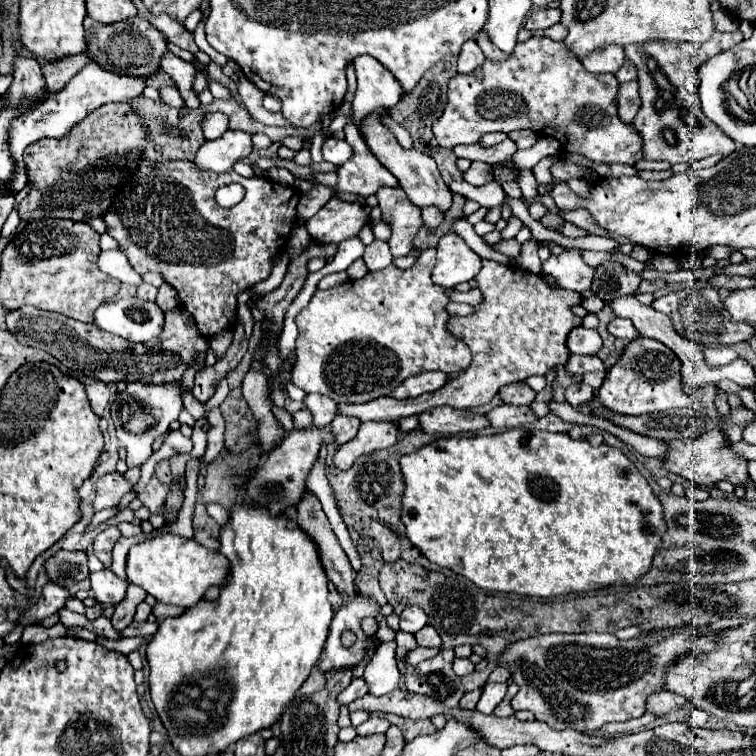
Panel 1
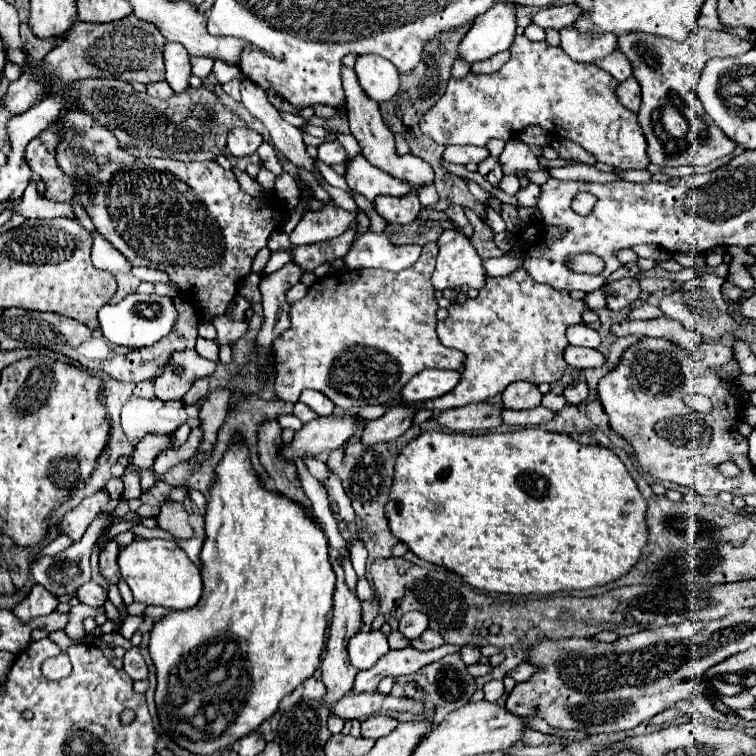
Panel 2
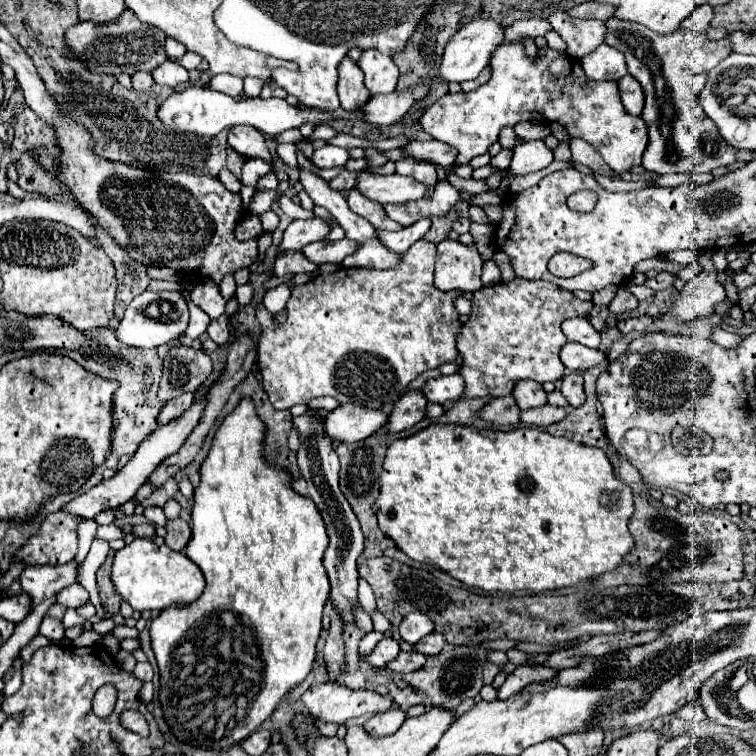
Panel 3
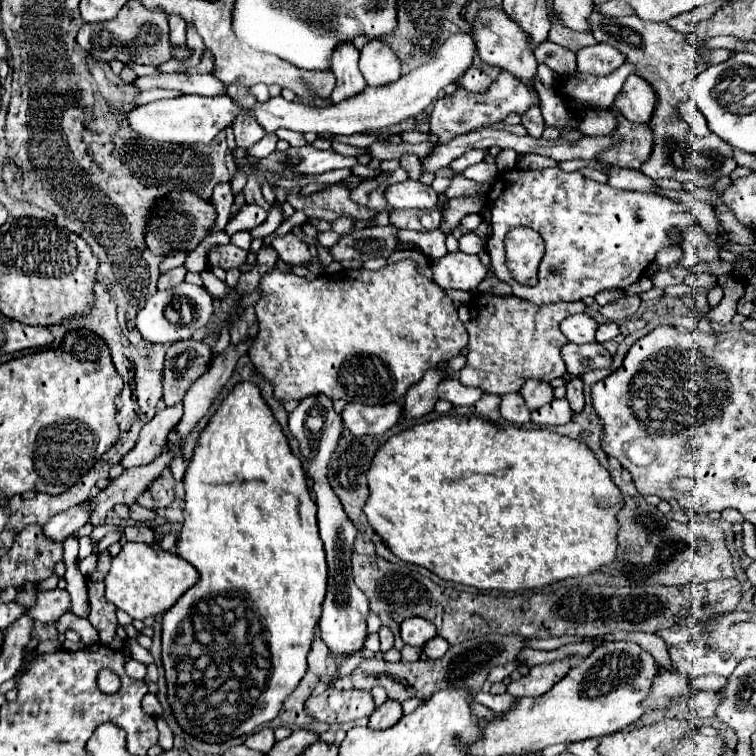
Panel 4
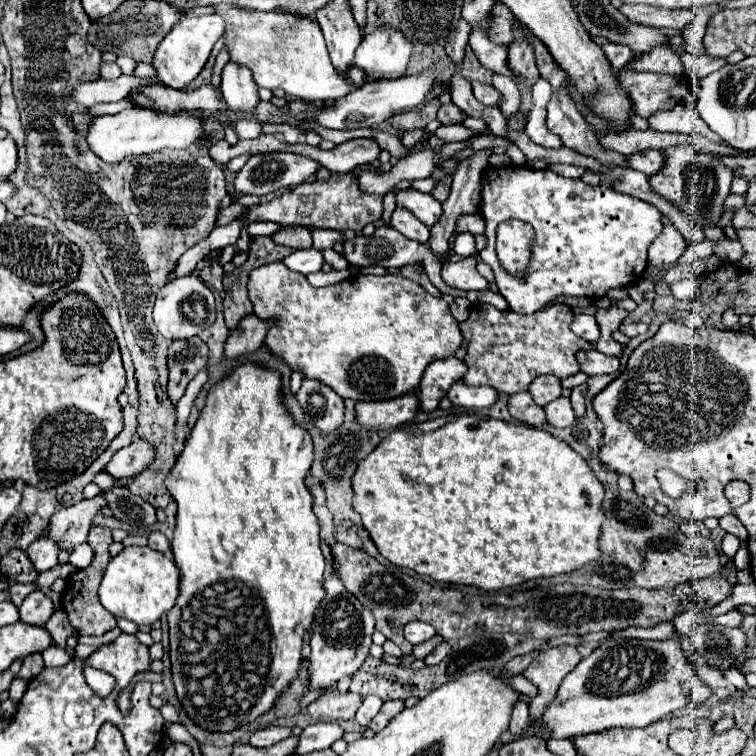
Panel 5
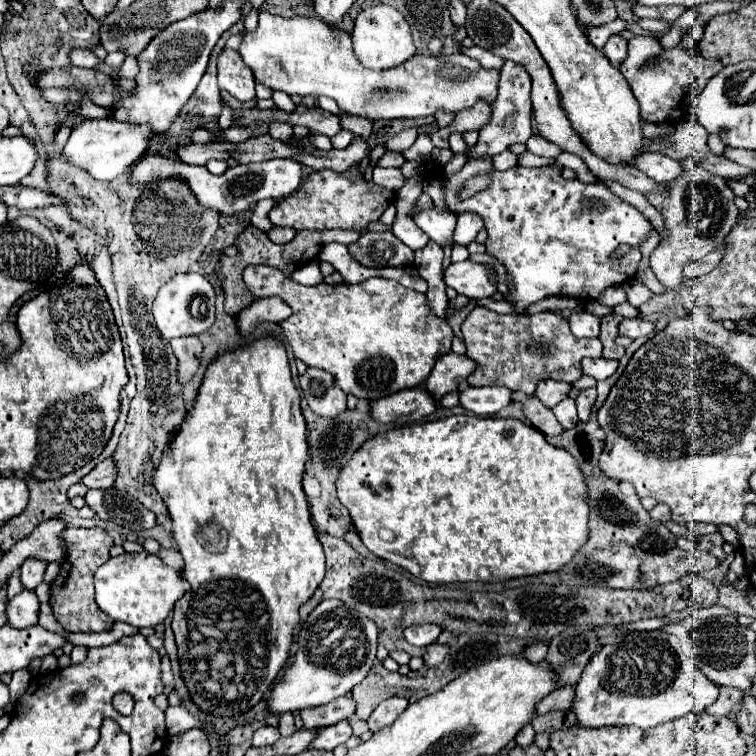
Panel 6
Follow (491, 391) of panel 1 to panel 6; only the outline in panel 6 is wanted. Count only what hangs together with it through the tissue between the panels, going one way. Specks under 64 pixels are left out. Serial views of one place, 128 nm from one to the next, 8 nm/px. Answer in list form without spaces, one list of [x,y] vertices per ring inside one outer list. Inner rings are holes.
[[[476,306],[462,324],[466,356],[476,360],[476,372],[468,376],[470,386],[506,386],[512,392],[532,396],[536,384],[544,378],[576,382],[582,378],[582,358],[600,358],[602,344],[598,338],[572,336],[568,322],[554,312],[538,314],[496,314]]]

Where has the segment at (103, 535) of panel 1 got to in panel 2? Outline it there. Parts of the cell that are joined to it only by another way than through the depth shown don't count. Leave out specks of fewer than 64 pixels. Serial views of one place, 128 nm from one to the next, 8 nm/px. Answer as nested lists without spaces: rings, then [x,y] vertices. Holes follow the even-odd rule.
[[[110,540],[106,544],[106,548],[102,550],[102,554],[100,554],[100,574],[106,580],[110,580],[112,584],[118,584],[118,580],[120,580],[116,556],[118,556],[118,544],[114,540]]]

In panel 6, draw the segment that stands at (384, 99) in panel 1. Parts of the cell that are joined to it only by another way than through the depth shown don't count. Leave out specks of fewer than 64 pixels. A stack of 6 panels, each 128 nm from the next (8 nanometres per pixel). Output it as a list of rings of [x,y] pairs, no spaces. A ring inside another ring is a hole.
[[[370,6],[362,10],[356,20],[354,20],[354,30],[352,30],[352,42],[354,42],[354,52],[358,60],[374,70],[386,70],[392,66],[402,64],[404,60],[414,56],[414,40],[408,28],[408,22],[396,8],[392,6]]]

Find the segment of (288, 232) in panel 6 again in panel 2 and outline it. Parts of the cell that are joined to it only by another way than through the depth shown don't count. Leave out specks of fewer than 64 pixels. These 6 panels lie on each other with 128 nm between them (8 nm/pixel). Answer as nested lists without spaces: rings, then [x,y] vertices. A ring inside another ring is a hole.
[[[288,262],[278,272],[264,276],[260,282],[262,308],[264,308],[264,324],[256,338],[260,350],[260,364],[264,364],[264,348],[272,350],[272,340],[278,338],[286,328],[290,328],[288,320],[290,306],[286,304],[284,296],[296,282],[300,282],[302,274],[304,272],[300,272],[296,264]]]

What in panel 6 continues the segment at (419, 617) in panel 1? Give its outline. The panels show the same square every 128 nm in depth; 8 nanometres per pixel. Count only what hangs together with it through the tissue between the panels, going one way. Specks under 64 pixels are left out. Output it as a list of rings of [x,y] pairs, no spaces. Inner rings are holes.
[[[422,624],[422,626],[408,626],[404,630],[404,638],[412,644],[412,646],[430,646],[438,640],[442,628],[436,624]]]

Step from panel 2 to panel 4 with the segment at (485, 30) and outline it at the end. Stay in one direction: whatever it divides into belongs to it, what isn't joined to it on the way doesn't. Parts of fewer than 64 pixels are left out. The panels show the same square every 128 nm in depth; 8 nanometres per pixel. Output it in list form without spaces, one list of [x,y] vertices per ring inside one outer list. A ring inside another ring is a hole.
[[[454,34],[446,40],[446,44],[432,56],[430,62],[402,76],[400,80],[388,86],[366,86],[360,94],[346,98],[338,104],[304,104],[304,102],[288,102],[282,96],[270,98],[266,104],[258,102],[252,108],[256,120],[264,126],[268,134],[276,132],[276,128],[288,128],[296,132],[328,132],[328,134],[356,134],[356,132],[374,132],[388,126],[394,126],[410,116],[424,112],[428,104],[434,102],[436,94],[446,86],[458,80],[470,66],[476,48],[470,34]],[[178,96],[172,100],[156,100],[146,106],[138,106],[128,112],[128,124],[138,138],[178,144],[178,146],[194,146],[194,144],[208,144],[214,136],[224,130],[234,118],[240,114],[240,108],[228,96]]]

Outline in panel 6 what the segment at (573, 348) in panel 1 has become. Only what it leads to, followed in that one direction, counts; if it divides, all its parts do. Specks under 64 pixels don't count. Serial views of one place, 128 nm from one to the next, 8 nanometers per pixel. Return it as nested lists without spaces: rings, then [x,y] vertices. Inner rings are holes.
[[[576,312],[576,314],[572,314],[568,318],[568,322],[570,322],[572,334],[576,338],[592,338],[592,336],[598,336],[600,318],[596,318],[590,312]]]

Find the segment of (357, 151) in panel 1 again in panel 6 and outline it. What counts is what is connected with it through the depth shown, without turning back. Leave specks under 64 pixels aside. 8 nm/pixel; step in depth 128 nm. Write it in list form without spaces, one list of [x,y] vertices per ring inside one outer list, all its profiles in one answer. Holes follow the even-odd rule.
[[[426,210],[418,212],[414,216],[414,222],[430,236],[430,240],[436,240],[442,248],[454,244],[454,228],[456,228],[456,216],[446,210]]]

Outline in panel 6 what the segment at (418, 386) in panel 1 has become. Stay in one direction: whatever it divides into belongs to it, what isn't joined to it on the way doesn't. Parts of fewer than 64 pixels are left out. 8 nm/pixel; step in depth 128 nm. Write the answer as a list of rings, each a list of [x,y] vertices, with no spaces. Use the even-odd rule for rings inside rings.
[[[484,386],[484,388],[462,388],[460,404],[474,412],[476,416],[492,416],[506,408],[512,402],[512,392],[502,386]]]

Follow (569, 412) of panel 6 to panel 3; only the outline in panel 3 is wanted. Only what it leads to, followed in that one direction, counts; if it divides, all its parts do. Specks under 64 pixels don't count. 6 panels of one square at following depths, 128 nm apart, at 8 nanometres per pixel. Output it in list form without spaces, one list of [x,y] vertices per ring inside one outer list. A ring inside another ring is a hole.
[[[542,406],[542,408],[536,408],[536,410],[526,410],[522,412],[520,420],[528,426],[550,426],[550,424],[556,424],[560,420],[564,420],[568,416],[568,410],[566,408],[560,408],[560,406]]]

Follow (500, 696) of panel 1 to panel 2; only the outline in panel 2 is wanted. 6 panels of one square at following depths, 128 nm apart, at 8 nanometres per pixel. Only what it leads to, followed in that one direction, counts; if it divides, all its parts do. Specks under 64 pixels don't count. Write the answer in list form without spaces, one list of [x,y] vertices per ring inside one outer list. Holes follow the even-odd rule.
[[[490,680],[484,684],[484,700],[486,702],[498,702],[502,694],[504,694],[502,680]]]

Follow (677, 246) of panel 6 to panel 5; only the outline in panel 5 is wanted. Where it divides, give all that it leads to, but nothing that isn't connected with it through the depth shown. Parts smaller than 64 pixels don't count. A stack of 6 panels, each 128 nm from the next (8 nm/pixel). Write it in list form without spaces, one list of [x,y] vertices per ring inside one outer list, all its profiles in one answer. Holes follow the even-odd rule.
[[[678,146],[666,150],[668,162],[662,172],[648,178],[650,186],[656,194],[664,196],[672,204],[676,204],[682,212],[690,214],[694,222],[704,230],[706,226],[716,226],[722,220],[724,200],[730,194],[730,182],[732,182],[732,170],[720,164],[718,156],[710,154],[698,154],[690,146]],[[694,280],[672,282],[670,290],[678,300],[696,300],[698,298],[698,284]]]

